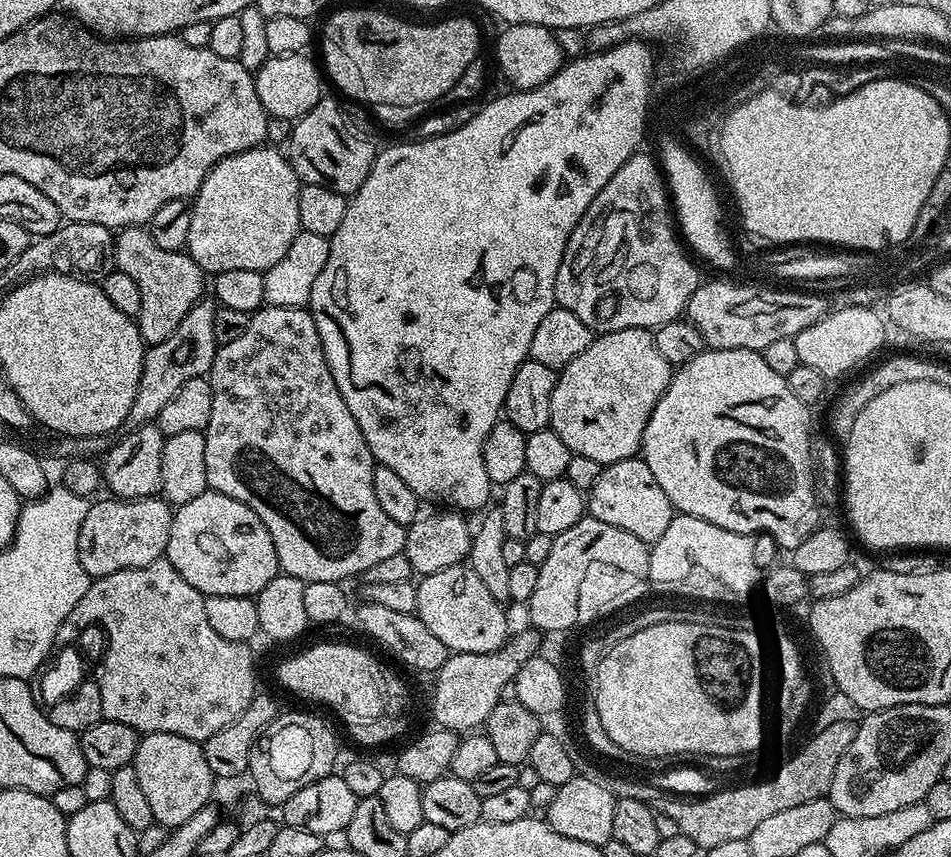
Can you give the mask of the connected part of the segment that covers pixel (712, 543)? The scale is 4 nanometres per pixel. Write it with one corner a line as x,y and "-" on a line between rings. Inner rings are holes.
683,514
673,515
670,526
666,526
662,538
658,538
648,550
648,578
651,580
676,580
680,571
688,568
708,568
712,576
724,580
728,588
746,590
751,593
762,580
760,564
756,561
756,544
747,532
722,530
714,522

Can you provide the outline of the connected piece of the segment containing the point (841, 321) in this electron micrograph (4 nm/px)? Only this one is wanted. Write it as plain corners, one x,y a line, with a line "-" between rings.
872,306
837,307
818,322
814,322
814,326
806,326
806,330
802,330
794,337
801,364
818,370
818,374
826,378
844,376
859,364
867,365
869,363
867,360
884,344
886,320
875,310
876,308

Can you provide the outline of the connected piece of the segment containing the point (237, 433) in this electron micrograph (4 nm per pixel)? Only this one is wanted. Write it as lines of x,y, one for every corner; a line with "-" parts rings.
268,304
251,313
246,334
241,334
234,342
226,342
217,347
207,378
214,394
210,422
203,430
206,442
208,487
211,491
221,492
250,506
250,510
254,510
254,514
262,518
266,530
270,530
270,538
274,542
274,550
278,554
280,572
283,575
293,576
305,582
344,582
347,576
359,577
366,570
370,570
370,566
404,550
405,525
394,522
394,518
389,518
386,510
378,506
378,498
374,494
372,451
370,446
366,446
366,438
362,438
362,430
358,430
358,422
354,422
354,414
350,414
350,406
346,406
334,382
334,374
330,374
330,366
322,350
322,338
318,334
318,326
314,326
314,318
307,307
295,308

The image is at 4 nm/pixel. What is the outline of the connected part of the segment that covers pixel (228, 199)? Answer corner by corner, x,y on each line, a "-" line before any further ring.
261,146
251,148
245,152
239,152
233,156
227,156
218,161
210,170
208,177
202,182
199,192
191,201
192,217
190,218
190,238
186,249
192,261
200,267
206,274
215,274
222,270
258,270
265,273
274,262
282,262
282,258
290,250
296,235
302,231
300,219
298,218
298,194
300,193
301,179
292,168
292,163
288,161
287,155
279,147

